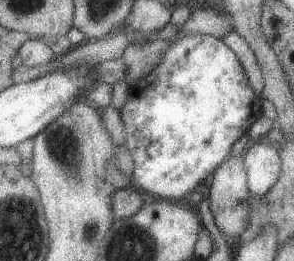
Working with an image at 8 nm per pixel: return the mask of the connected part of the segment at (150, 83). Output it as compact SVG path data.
M190 34L171 44L163 53L161 61L157 63L155 68L145 78L139 79L130 87L128 100L120 110L126 133L125 144L123 145L130 151L135 161L134 171L130 175L133 179L132 184L157 199L164 198L176 201L184 199L192 190L195 190L194 188L204 183L208 175L228 158L228 153L230 153L234 142L238 141L242 135L247 135L251 125L262 115L262 102L262 97L252 89L250 80L238 56L221 39L208 34Z

